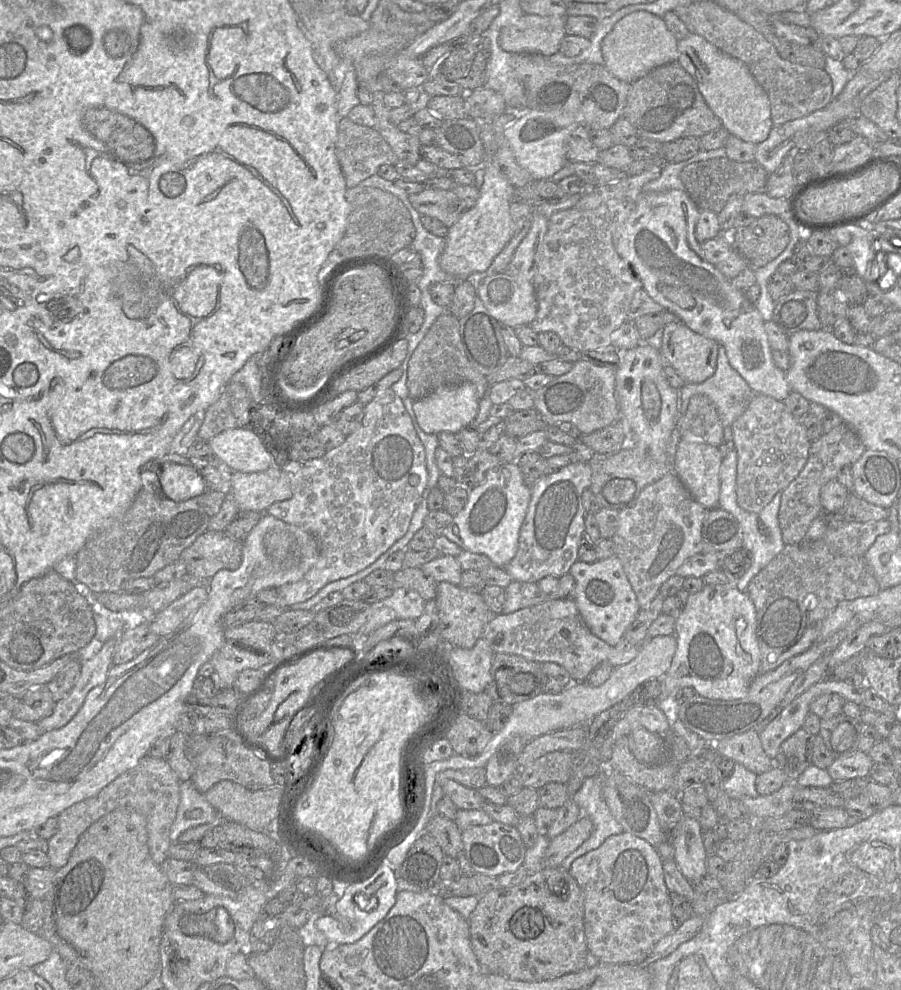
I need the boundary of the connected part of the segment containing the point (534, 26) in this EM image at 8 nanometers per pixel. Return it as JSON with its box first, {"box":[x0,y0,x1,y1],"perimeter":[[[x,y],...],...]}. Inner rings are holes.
{"box":[499,13,567,56],"perimeter":[[[524,13],[499,33],[500,47],[512,54],[551,56],[559,51],[565,37],[567,17],[539,16]]]}

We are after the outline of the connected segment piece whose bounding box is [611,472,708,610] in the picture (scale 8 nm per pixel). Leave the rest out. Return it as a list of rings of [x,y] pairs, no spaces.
[[[674,472],[647,485],[632,507],[619,512],[619,525],[611,540],[641,610],[650,606],[662,584],[688,558],[702,552],[701,532],[707,514]]]

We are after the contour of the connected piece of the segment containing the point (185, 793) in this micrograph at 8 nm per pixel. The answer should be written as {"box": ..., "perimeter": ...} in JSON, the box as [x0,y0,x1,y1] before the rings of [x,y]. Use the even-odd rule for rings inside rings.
{"box":[170,779,221,844],"perimeter":[[[191,779],[186,780],[180,785],[180,803],[170,830],[171,844],[179,843],[180,835],[190,828],[220,820],[221,816],[207,801],[205,794],[195,788]]]}

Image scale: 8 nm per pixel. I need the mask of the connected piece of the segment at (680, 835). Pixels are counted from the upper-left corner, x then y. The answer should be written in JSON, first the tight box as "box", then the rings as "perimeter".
{"box":[671,816,707,888],"perimeter":[[[685,816],[671,830],[674,860],[693,888],[707,875],[702,833],[698,820]]]}

